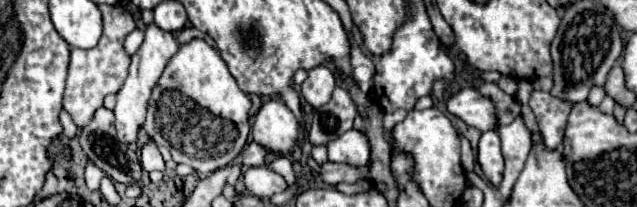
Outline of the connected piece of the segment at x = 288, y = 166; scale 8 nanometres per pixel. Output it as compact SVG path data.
M276 157L276 159L270 163L270 167L272 167L274 171L278 171L278 173L286 179L286 183L288 183L288 185L294 185L296 175L294 175L292 163L290 163L286 157Z

